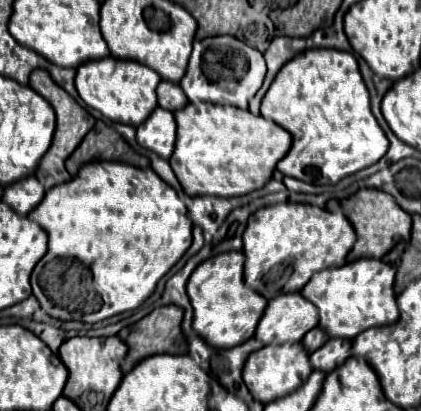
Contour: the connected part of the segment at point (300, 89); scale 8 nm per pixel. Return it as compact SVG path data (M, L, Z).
M310 49L296 55L276 75L262 99L262 117L278 123L292 135L292 147L278 163L278 171L312 185L336 185L346 175L378 163L388 151L388 139L370 111L370 95L352 53L336 49Z

